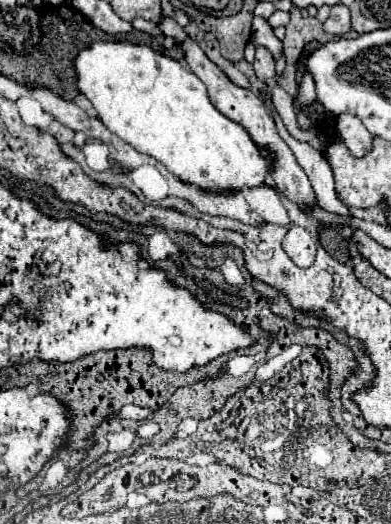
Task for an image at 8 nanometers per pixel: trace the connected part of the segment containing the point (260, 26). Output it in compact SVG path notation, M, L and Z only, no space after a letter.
M253 18L253 34L251 34L251 42L255 46L265 46L271 50L273 58L277 60L283 52L283 44L281 40L275 36L273 26L265 20L265 18Z

